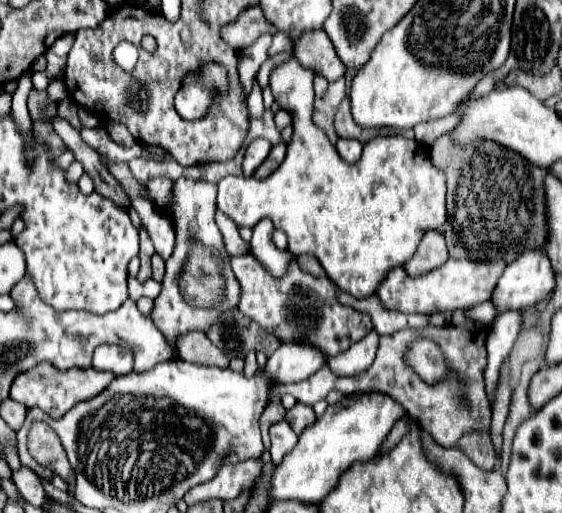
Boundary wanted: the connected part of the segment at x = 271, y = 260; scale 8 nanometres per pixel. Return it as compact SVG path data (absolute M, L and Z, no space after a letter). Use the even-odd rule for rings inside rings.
M263 218L255 228L253 228L253 238L251 238L251 254L259 258L259 262L277 278L281 278L287 270L287 264L292 260L297 260L297 256L281 252L273 240L273 222L269 218Z

